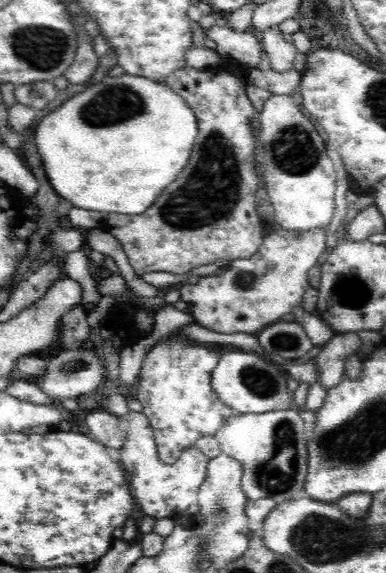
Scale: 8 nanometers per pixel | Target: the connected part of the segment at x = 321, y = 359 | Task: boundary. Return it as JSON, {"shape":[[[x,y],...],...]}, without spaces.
{"shape":[[[358,331],[343,332],[333,335],[316,354],[316,368],[318,371],[317,383],[325,389],[338,386],[346,374],[346,362],[352,354],[357,354],[357,349],[362,344]]]}

